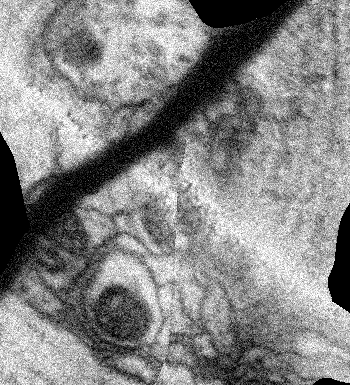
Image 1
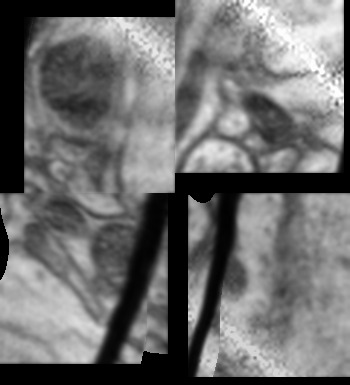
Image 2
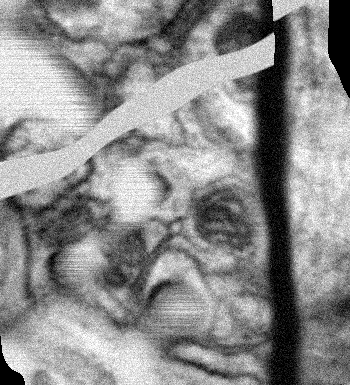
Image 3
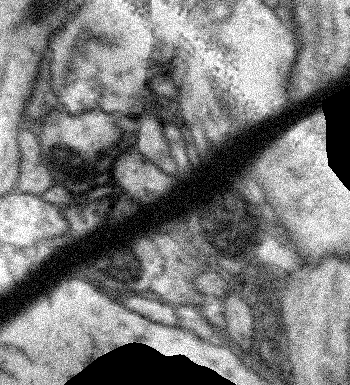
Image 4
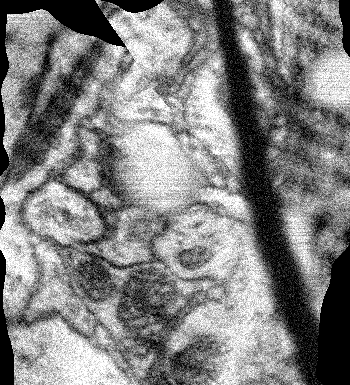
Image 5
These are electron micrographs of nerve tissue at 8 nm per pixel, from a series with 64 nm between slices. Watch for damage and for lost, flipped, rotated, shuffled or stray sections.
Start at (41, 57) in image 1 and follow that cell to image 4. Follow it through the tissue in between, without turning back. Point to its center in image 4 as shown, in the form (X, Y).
(45, 99)

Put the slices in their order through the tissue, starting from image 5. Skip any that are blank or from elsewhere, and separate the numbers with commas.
5, 2, 4, 3, 1

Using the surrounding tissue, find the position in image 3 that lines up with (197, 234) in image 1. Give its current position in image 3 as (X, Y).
(242, 250)

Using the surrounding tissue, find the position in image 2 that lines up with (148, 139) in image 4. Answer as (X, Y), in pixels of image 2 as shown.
(330, 129)

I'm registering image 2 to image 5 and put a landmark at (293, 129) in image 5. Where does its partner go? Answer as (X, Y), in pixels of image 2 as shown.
(304, 286)

